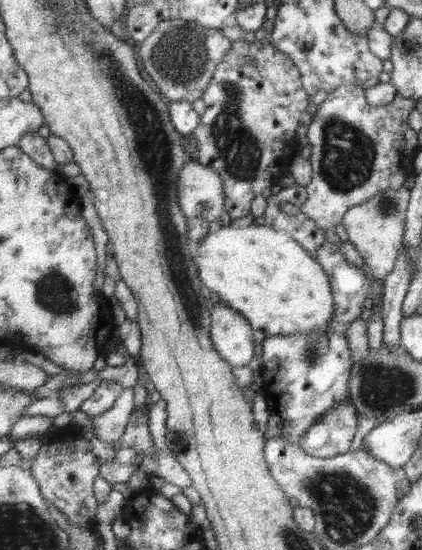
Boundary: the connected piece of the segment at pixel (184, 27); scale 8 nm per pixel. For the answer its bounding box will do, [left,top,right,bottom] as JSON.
[135,20,230,103]

